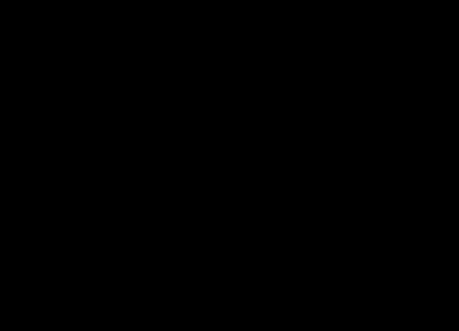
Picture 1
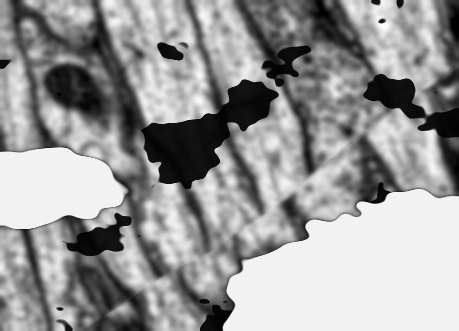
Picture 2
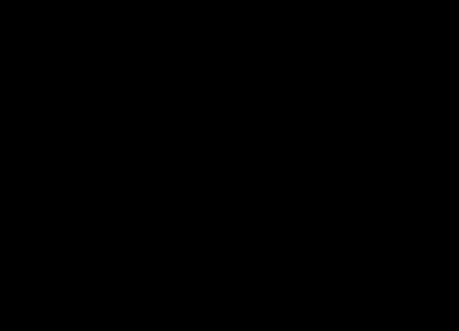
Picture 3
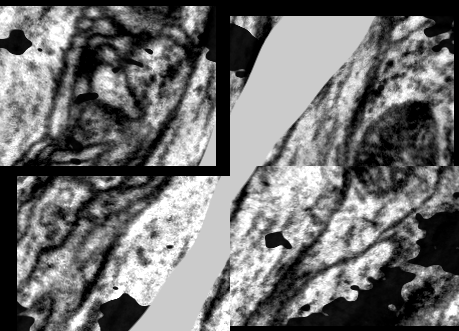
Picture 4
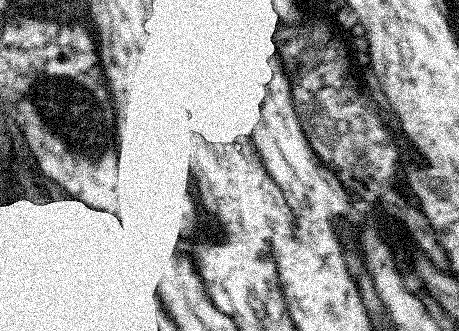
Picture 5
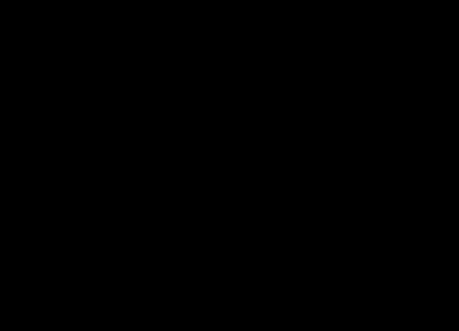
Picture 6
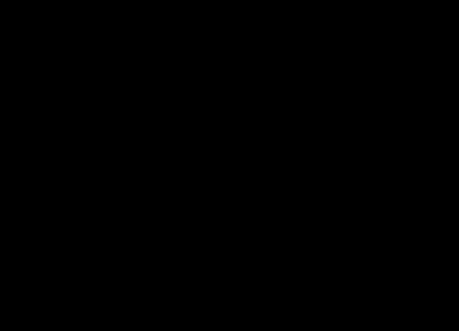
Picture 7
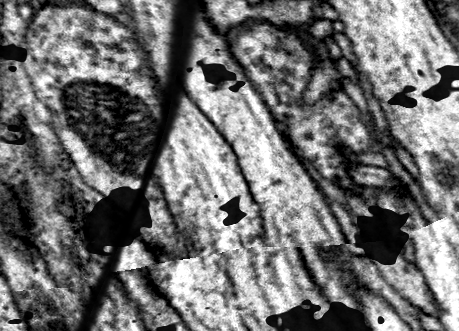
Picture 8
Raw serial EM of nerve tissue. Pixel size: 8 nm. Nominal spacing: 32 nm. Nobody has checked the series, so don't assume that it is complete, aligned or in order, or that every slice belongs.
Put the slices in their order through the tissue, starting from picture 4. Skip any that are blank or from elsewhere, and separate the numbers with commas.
4, 8, 5, 2

